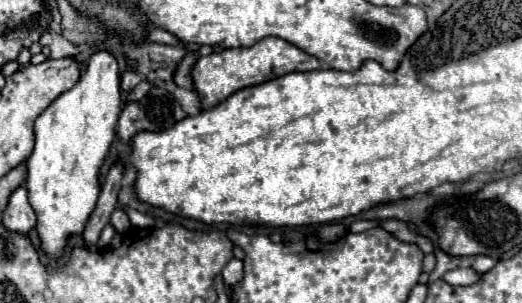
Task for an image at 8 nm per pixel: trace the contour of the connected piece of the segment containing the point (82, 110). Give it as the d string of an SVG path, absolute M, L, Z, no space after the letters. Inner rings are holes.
M96 52L90 60L86 70L82 72L78 84L60 94L38 118L36 118L36 146L32 156L28 158L28 178L26 178L26 190L30 206L36 212L38 224L36 232L40 236L40 246L48 258L62 258L64 248L68 244L68 238L74 234L80 234L88 222L88 216L92 214L92 208L96 208L96 196L100 194L100 170L106 160L106 154L112 146L112 140L116 136L116 120L120 116L120 74L118 74L118 62L108 52Z

